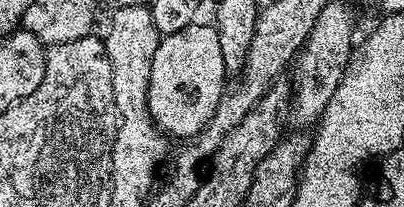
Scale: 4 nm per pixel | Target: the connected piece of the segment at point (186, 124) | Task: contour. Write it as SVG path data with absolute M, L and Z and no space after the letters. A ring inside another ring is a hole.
M193 21L178 33L163 36L154 49L148 82L148 112L165 136L189 139L210 121L226 86L226 70L215 26Z

